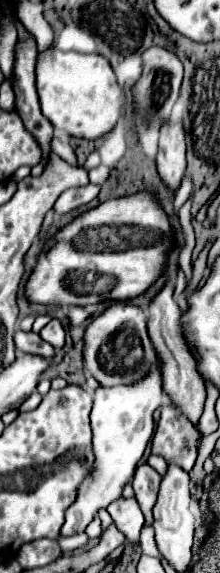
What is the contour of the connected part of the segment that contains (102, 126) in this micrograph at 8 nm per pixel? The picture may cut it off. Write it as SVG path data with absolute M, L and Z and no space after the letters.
M48 48L36 58L36 92L40 98L42 114L58 130L66 130L78 138L98 138L120 120L120 86L112 72L110 62L100 54L62 52Z

